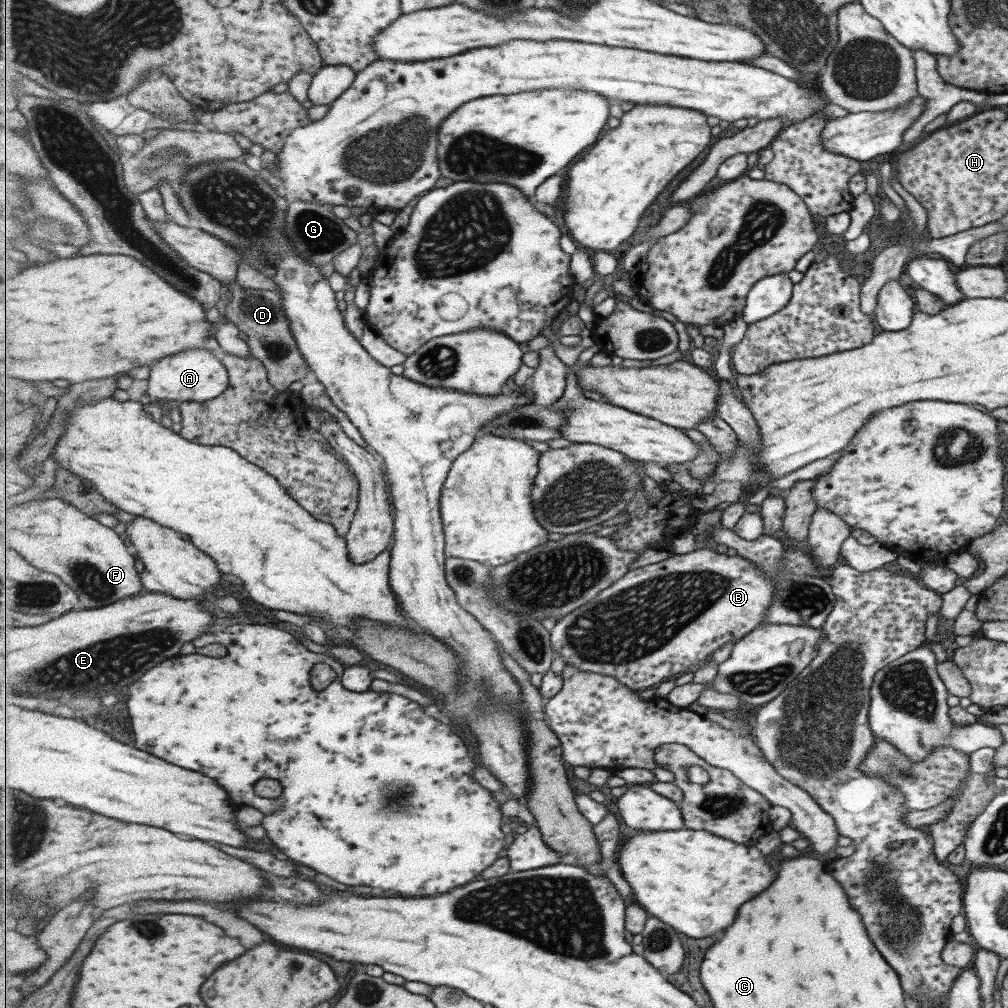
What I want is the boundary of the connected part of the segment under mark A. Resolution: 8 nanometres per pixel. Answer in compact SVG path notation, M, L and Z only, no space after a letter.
M197 348L191 352L181 352L179 356L167 356L167 360L161 360L159 364L152 366L148 378L148 396L155 398L167 398L168 400L180 400L181 402L205 402L221 396L229 386L229 374L227 368L219 358L213 356L211 350Z

